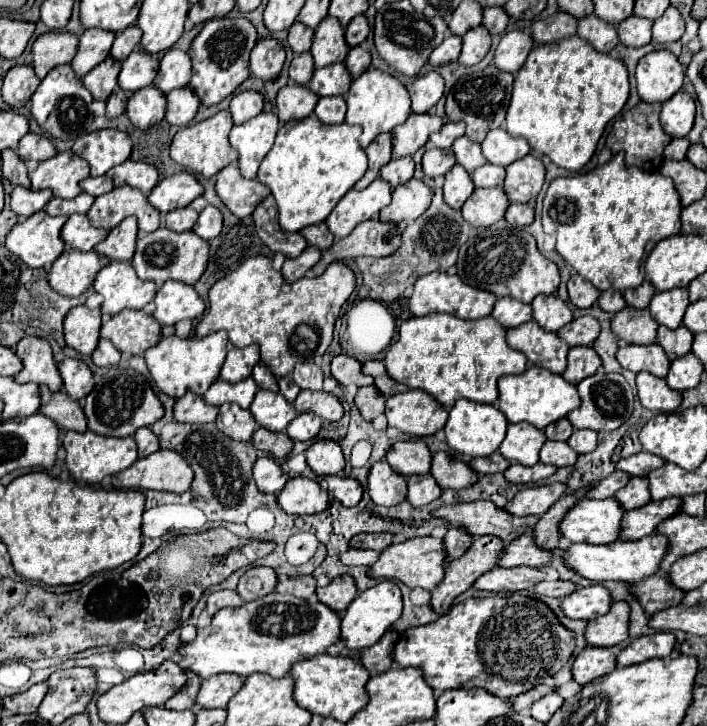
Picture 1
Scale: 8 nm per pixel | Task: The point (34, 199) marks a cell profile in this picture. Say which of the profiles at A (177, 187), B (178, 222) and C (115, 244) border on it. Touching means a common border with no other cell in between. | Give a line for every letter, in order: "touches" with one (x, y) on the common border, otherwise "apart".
A: apart
B: apart
C: apart

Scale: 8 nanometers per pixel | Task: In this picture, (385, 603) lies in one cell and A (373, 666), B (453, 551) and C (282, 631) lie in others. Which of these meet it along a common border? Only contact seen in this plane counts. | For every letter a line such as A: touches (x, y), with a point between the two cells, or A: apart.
A: touches (377, 640)
B: apart
C: touches (339, 627)

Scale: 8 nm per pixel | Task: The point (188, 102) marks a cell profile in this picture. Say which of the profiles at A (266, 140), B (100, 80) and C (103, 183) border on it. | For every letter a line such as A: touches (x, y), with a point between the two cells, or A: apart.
A: apart
B: apart
C: apart

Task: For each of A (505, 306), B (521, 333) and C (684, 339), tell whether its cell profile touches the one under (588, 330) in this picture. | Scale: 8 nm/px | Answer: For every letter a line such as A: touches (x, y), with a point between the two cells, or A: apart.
A: apart
B: touches (563, 340)
C: apart

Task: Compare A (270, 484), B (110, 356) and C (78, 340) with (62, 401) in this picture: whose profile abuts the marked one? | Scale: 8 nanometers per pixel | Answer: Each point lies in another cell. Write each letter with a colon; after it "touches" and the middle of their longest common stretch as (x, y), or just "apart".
A: apart
B: apart
C: apart

